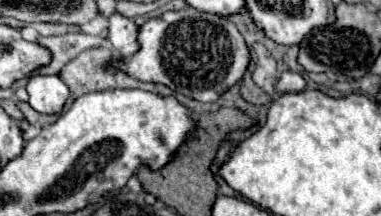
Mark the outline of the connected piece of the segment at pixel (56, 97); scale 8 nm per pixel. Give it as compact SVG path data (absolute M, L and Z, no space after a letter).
M34 75L28 79L26 91L30 95L30 105L38 111L38 113L60 113L64 103L68 101L68 87L66 83L58 77L58 75Z

